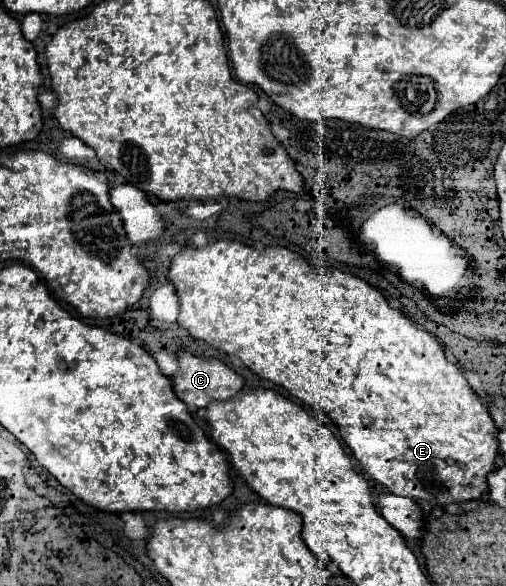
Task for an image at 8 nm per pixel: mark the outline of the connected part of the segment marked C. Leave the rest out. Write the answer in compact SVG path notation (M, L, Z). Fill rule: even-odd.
M182 350L178 354L178 362L180 362L180 374L176 378L172 378L172 386L174 386L176 396L188 406L206 408L214 400L222 400L224 402L224 400L234 398L244 388L244 378L238 376L232 368L228 368L226 364L222 364L216 358L192 356L190 352Z

